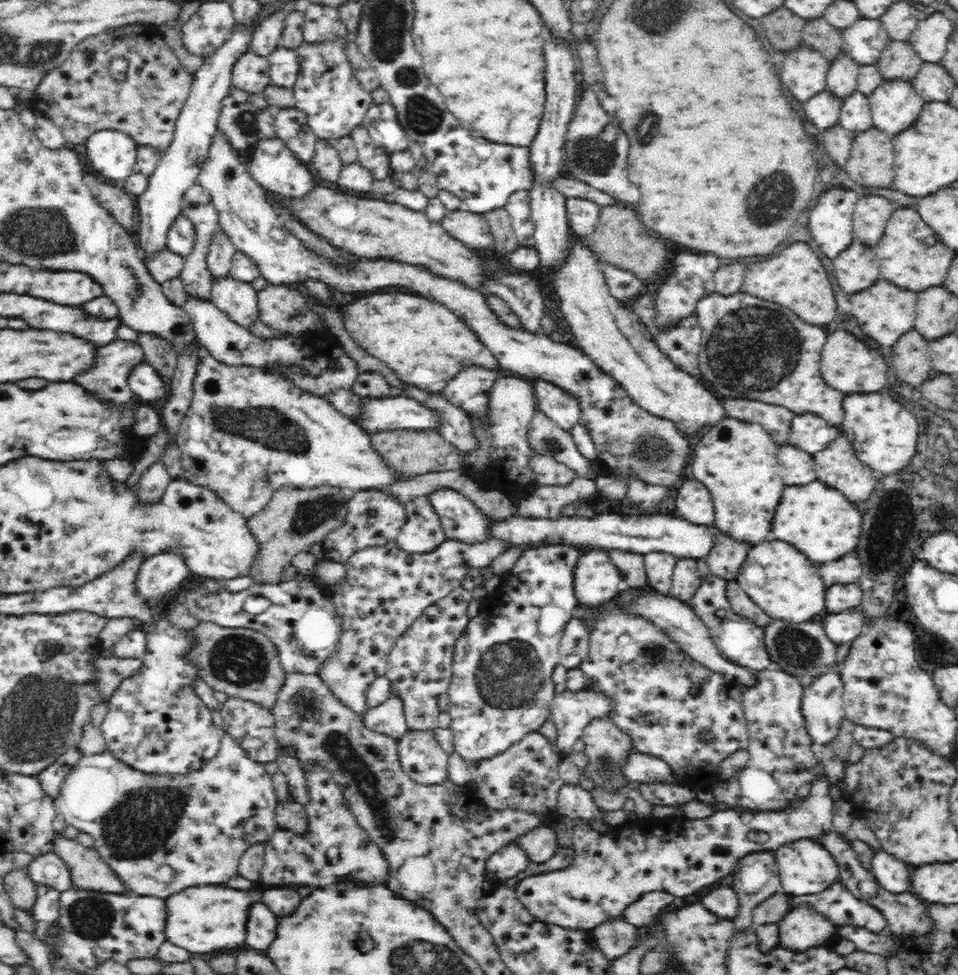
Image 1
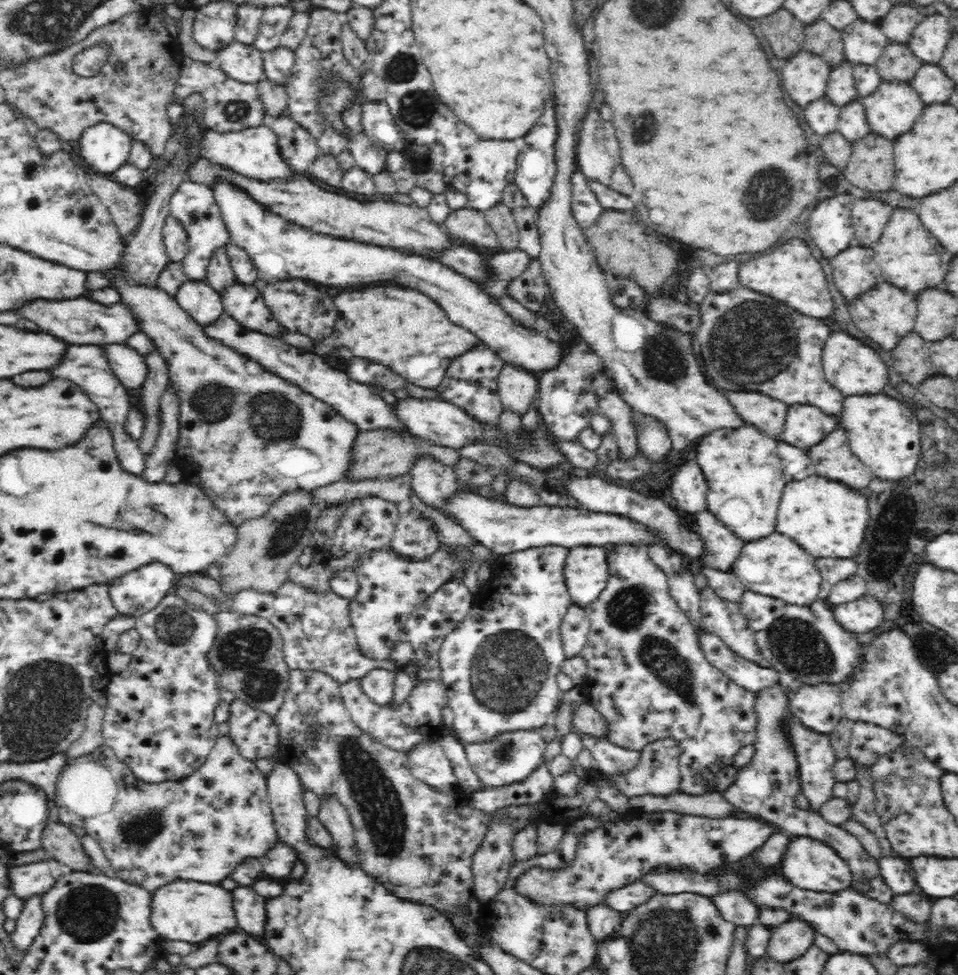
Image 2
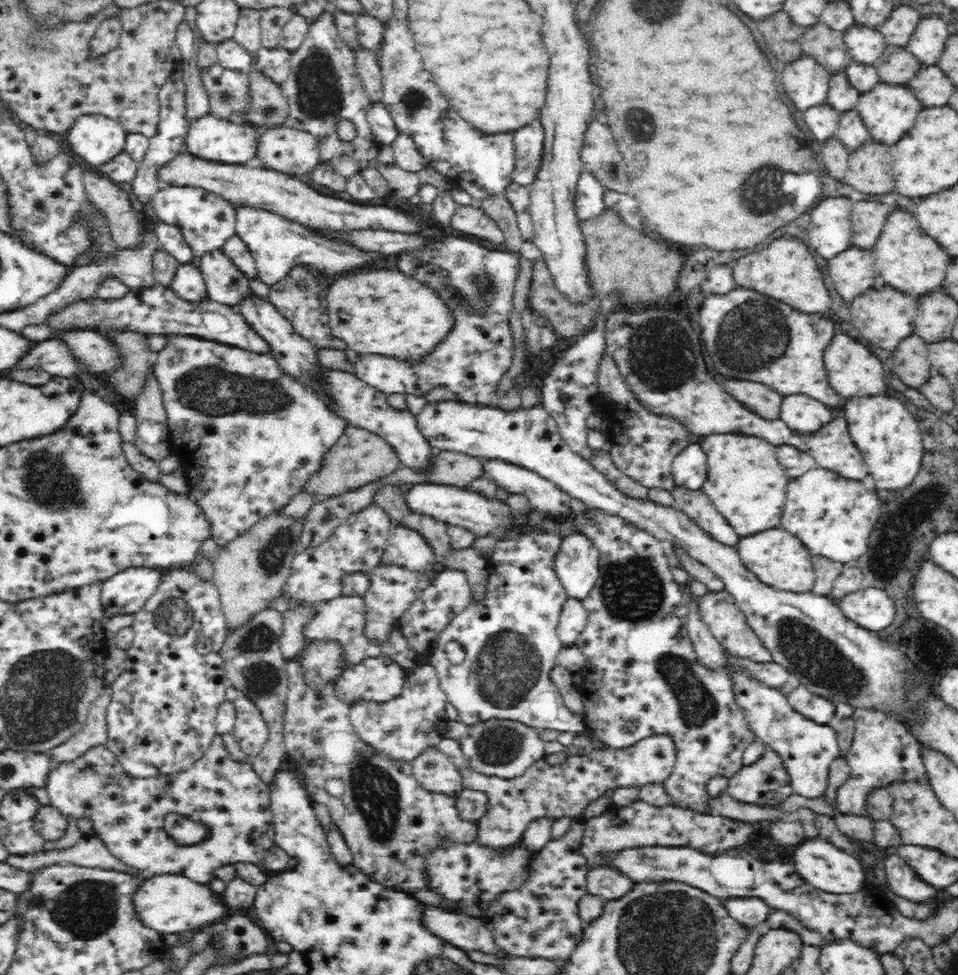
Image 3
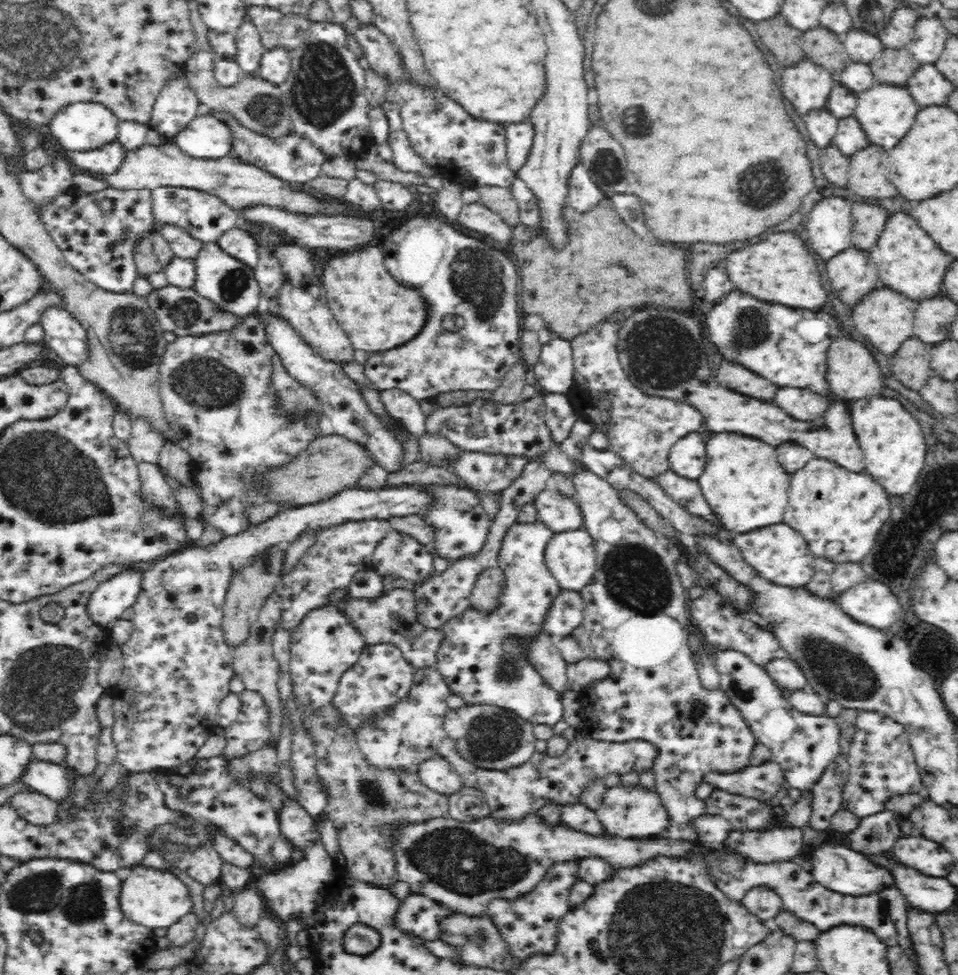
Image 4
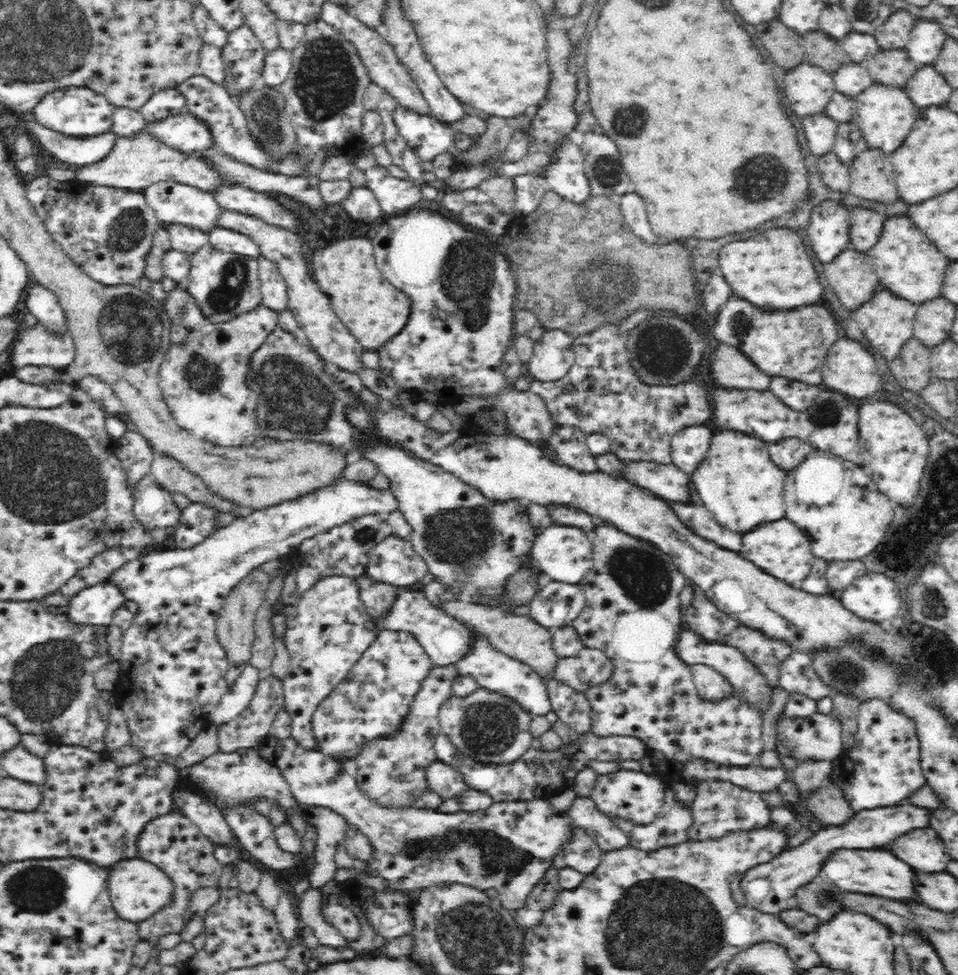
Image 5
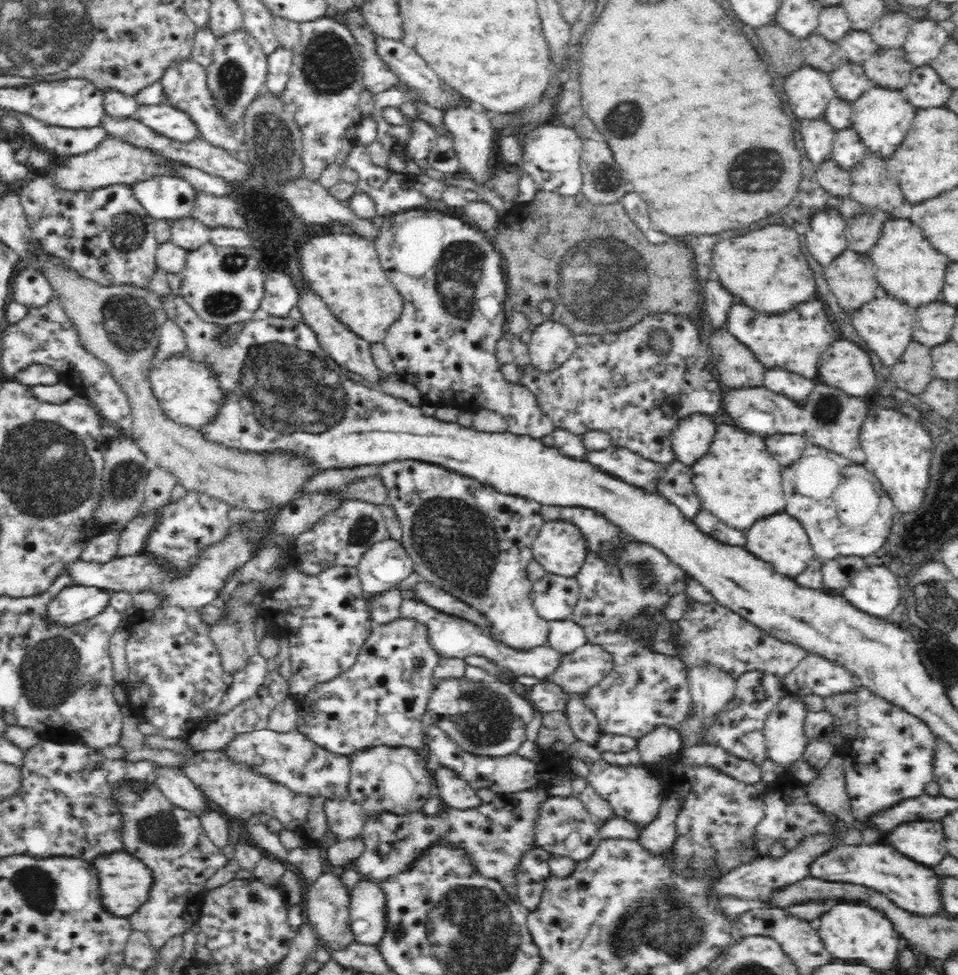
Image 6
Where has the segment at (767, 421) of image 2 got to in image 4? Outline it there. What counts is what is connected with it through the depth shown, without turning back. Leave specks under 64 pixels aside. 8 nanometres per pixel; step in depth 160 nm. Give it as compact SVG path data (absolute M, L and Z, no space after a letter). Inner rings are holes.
M730 360L720 362L720 366L716 370L716 378L726 388L732 388L736 392L744 392L748 396L764 398L764 400L772 400L774 392L776 392L774 382L770 382L770 380L754 374L752 370L744 368L742 364L736 364Z

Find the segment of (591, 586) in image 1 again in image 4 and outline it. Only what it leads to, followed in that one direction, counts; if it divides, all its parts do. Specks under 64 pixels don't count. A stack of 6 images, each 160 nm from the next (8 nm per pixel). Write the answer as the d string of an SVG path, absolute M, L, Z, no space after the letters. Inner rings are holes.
M585 529L555 531L544 547L544 561L560 588L584 590L596 572L597 552Z

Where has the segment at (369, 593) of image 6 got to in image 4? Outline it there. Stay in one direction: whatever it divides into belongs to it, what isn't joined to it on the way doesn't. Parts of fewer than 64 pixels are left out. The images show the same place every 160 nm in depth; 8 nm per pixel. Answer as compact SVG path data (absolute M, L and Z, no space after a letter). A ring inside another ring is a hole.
M392 530L376 545L372 570L381 578L419 584L434 574L433 561L429 547Z

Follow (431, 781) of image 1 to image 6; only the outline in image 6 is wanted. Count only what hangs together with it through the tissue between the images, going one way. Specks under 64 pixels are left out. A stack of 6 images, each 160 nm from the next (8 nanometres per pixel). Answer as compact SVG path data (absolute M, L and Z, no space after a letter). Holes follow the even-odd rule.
M438 766L434 777L438 785L438 796L450 808L469 810L480 808L486 803L476 793L477 789L472 788L465 780L458 777L453 769Z

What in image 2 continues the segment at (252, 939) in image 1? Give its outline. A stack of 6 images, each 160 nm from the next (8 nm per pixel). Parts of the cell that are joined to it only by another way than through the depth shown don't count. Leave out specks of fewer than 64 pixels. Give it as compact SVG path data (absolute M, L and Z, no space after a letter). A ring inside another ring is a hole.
M246 885L234 888L230 894L238 929L262 940L266 922L266 899Z

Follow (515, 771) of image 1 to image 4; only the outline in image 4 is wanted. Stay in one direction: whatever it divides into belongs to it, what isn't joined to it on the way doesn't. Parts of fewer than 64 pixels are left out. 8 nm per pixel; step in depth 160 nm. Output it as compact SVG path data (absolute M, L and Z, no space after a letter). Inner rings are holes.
M467 704L448 710L443 716L443 729L453 740L458 752L473 765L483 769L507 769L532 758L537 738L533 724L508 708L490 704Z

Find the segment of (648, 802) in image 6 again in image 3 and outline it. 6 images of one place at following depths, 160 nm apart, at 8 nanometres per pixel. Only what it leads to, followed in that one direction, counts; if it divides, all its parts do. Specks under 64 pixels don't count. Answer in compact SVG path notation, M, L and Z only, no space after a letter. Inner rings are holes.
M638 798L628 806L612 805L601 815L584 820L580 848L589 866L607 865L601 856L610 851L655 844L688 845L700 849L704 854L718 855L752 840L756 830L757 826L732 817L702 814L674 805L654 806Z

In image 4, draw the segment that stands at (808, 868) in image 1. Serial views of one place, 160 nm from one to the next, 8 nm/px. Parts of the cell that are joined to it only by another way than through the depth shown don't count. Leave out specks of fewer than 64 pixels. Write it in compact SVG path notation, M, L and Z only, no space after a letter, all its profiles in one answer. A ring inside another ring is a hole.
M832 843L810 849L812 862L810 862L809 872L826 888L849 896L865 896L872 892L880 892L884 888L896 888L896 878L888 866L876 864L870 858L866 858L864 854L850 852L850 850L841 844ZM852 858L854 858L854 868L850 866Z

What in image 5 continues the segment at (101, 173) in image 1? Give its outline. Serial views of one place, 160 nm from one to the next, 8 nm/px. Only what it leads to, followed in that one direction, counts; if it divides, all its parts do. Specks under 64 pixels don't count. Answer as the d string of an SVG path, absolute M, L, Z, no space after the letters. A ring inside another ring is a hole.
M70 86L48 92L31 108L31 116L40 124L62 135L88 136L111 130L114 105L104 95L87 86Z

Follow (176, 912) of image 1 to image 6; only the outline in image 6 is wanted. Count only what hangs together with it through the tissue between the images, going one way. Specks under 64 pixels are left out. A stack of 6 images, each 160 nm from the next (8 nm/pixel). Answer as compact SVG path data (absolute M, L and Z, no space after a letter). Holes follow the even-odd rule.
M124 850L104 853L96 855L96 858L90 862L94 864L93 868L97 875L97 892L100 894L102 907L108 913L127 918L148 900L152 880L150 868L141 860L134 858L131 853Z

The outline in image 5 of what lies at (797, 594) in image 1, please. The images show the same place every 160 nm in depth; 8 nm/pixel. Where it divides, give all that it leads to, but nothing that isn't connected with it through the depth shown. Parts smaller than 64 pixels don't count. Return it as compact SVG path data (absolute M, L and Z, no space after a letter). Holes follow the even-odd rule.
M788 518L760 524L758 528L743 533L743 536L740 554L765 572L772 573L772 575L780 577L780 580L788 581L791 585L798 585L810 573L812 560L814 560L812 550L810 550L810 540Z

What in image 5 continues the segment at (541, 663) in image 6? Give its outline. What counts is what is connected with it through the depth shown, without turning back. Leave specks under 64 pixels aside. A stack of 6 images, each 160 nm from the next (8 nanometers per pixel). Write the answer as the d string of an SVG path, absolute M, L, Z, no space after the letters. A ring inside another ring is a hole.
M401 589L394 604L390 606L388 614L374 622L380 628L412 632L420 645L426 649L430 659L434 661L434 666L446 666L462 660L474 648L474 640L476 640L474 631L453 616L446 614L440 607L436 607L422 590Z

